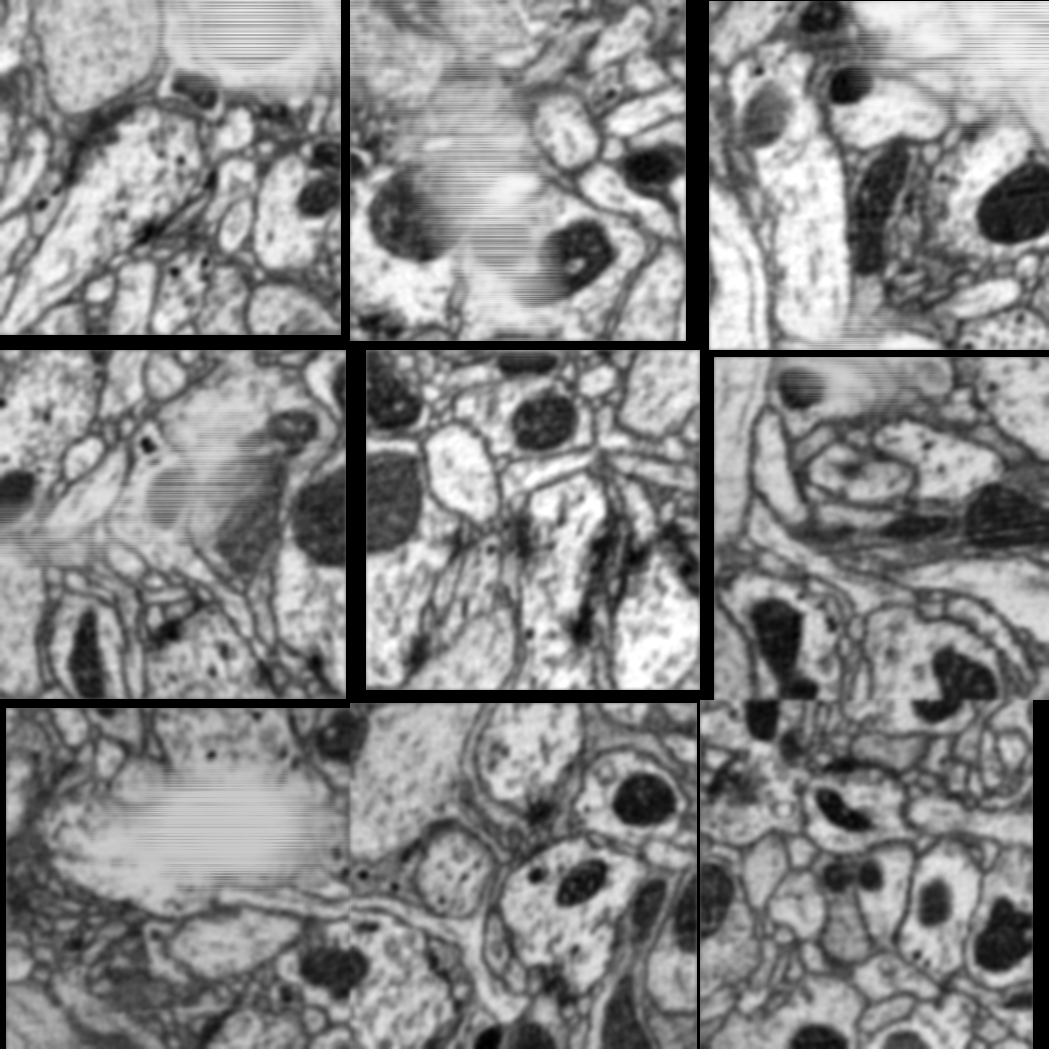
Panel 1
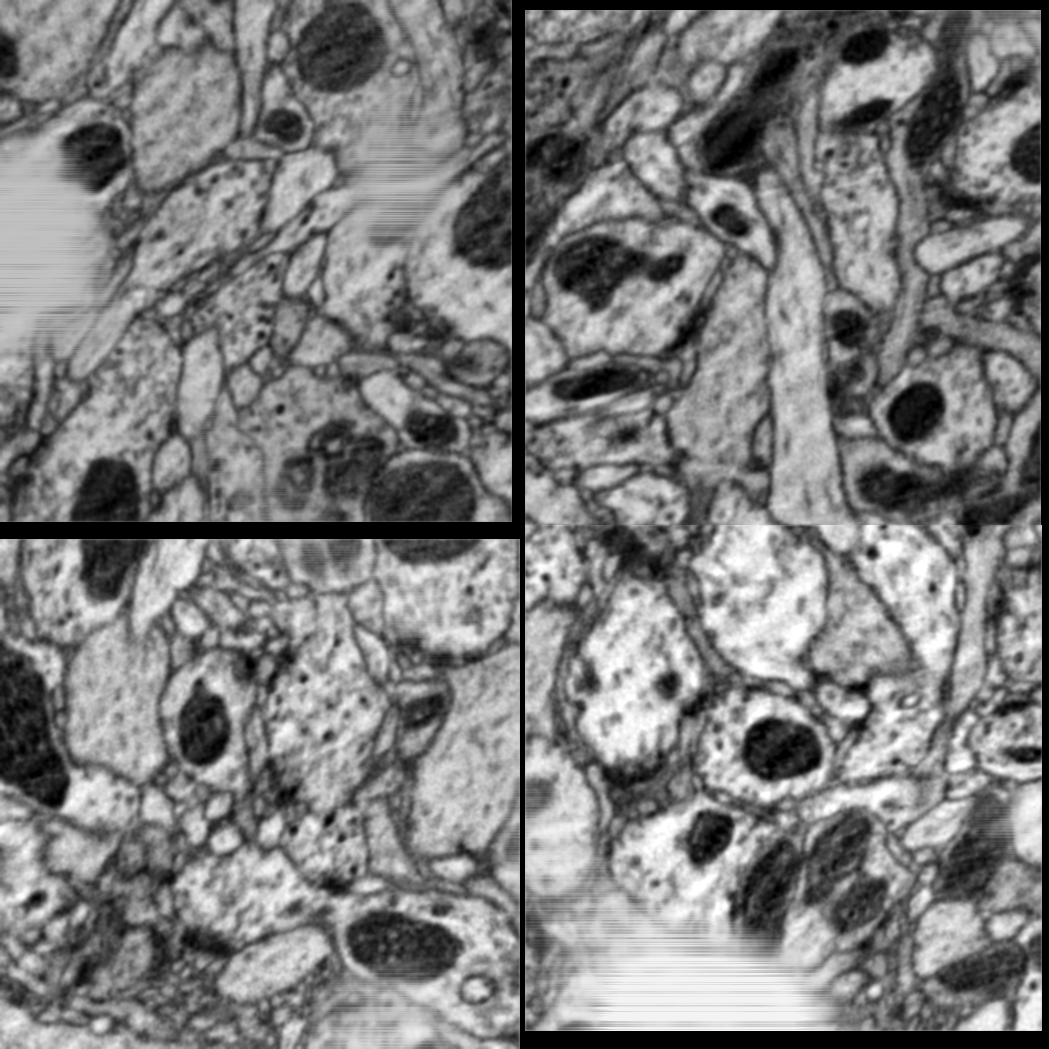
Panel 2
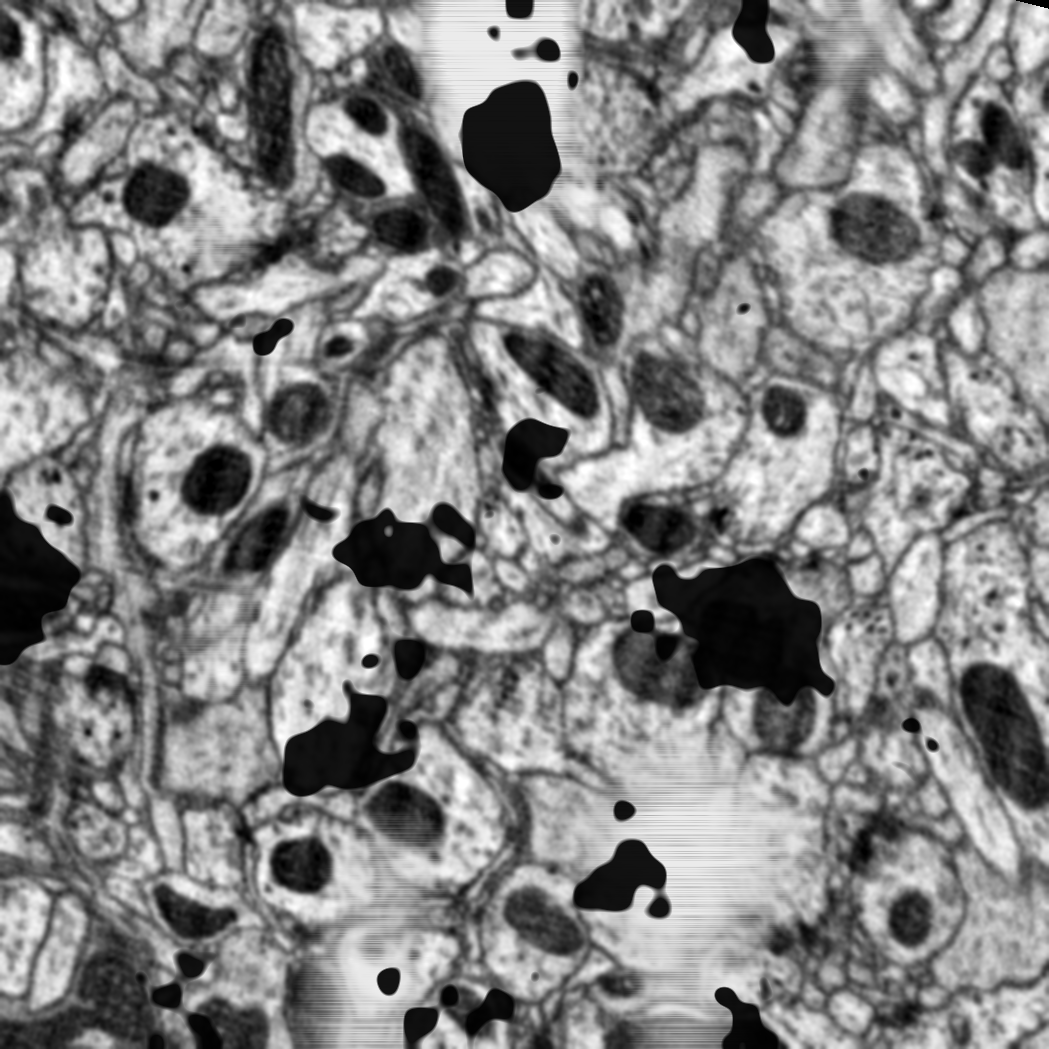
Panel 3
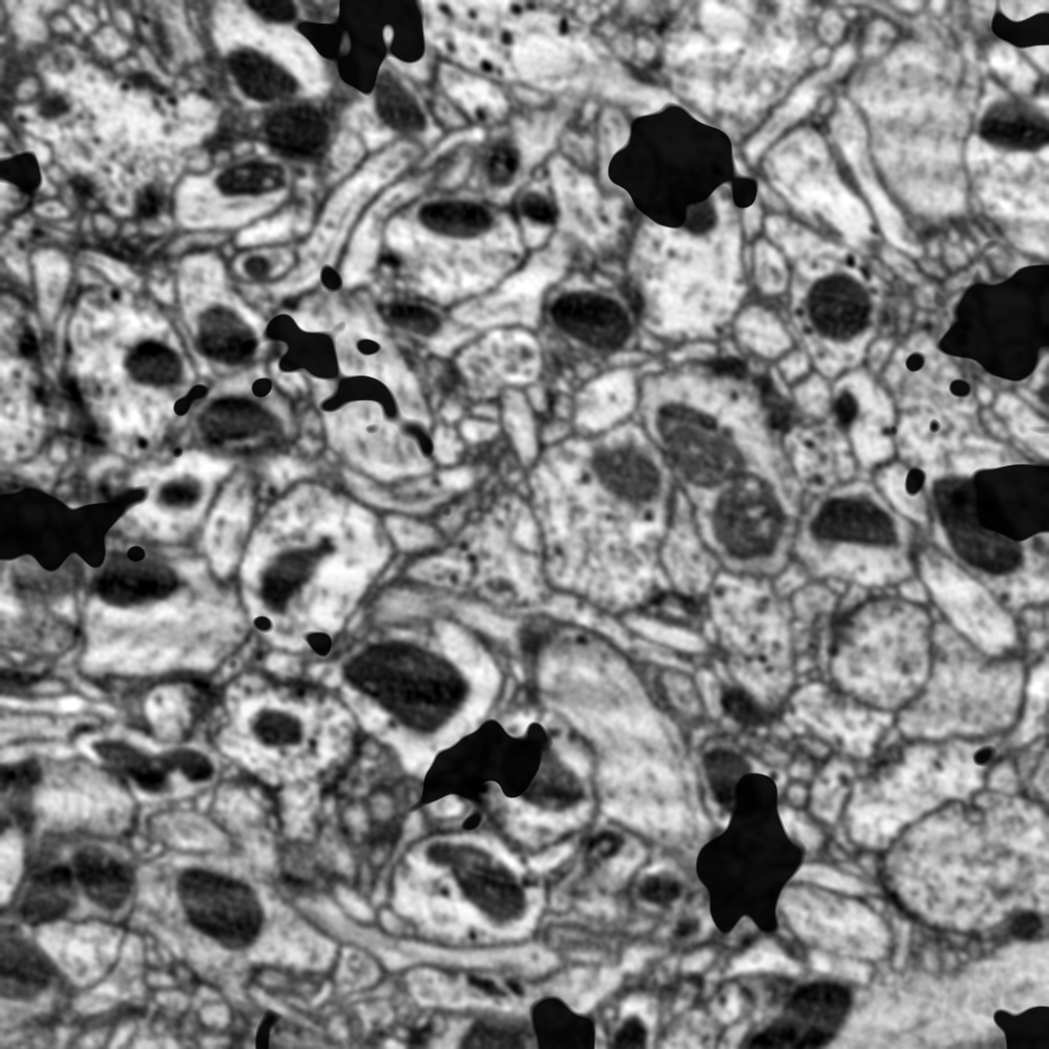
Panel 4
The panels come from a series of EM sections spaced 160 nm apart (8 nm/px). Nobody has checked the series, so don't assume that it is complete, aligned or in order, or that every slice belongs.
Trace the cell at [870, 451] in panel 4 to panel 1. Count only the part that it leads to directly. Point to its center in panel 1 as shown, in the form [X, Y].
[137, 282]

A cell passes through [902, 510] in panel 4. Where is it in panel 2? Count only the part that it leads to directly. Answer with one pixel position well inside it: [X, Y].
[172, 461]

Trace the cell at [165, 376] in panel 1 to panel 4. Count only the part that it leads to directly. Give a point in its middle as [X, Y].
[813, 396]

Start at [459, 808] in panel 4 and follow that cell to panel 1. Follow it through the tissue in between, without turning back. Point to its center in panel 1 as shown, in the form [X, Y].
[564, 905]

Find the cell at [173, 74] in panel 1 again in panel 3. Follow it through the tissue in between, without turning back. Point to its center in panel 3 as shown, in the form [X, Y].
[945, 280]

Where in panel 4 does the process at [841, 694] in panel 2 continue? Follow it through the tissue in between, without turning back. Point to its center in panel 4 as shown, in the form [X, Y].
[425, 689]

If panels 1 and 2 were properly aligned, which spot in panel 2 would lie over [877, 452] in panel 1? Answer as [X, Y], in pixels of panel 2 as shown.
[938, 383]

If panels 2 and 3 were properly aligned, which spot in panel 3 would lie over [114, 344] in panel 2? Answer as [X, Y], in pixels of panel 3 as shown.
[1025, 543]

